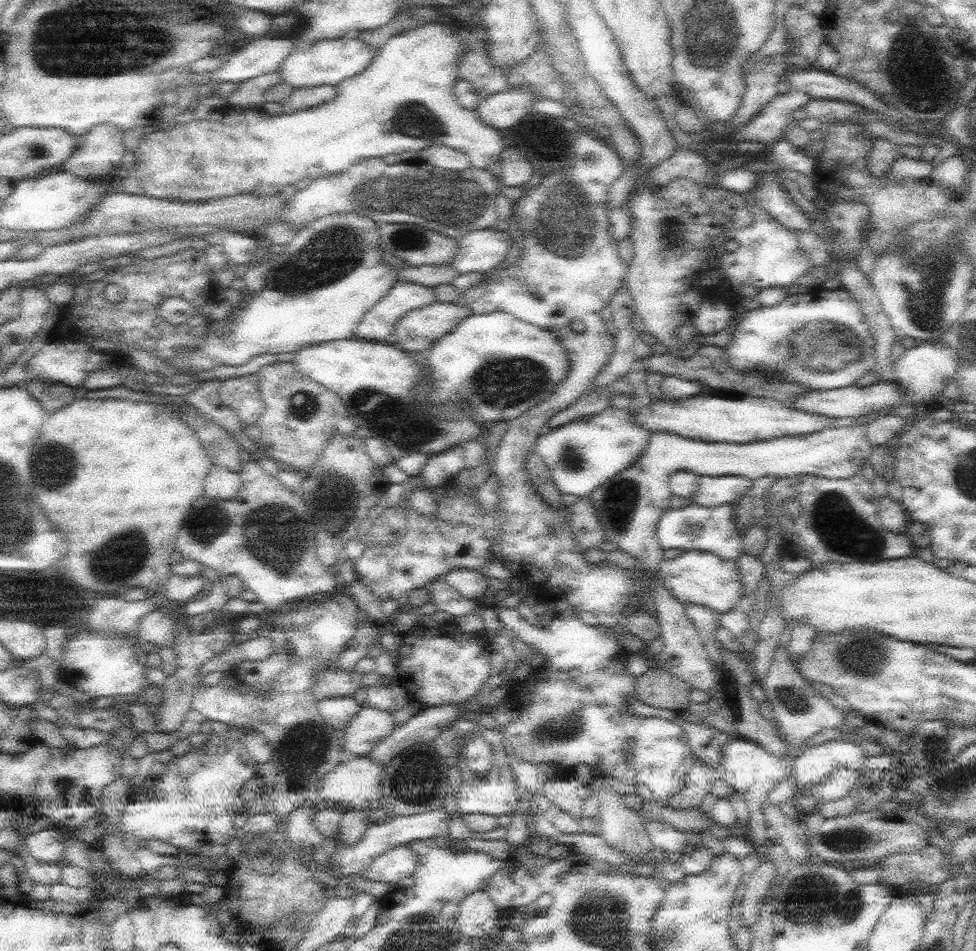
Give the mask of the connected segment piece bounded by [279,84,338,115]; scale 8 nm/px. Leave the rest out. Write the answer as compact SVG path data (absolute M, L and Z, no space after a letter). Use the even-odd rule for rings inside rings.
M324 84L314 88L296 88L288 98L280 100L280 114L292 114L297 110L308 110L320 104L326 104L336 97L336 85Z

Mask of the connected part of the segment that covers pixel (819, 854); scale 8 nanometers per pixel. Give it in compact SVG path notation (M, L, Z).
M874 809L868 812L857 812L845 817L826 819L822 825L815 829L805 829L814 858L821 861L842 862L842 860L885 860L889 854L896 852L920 852L929 845L928 831L918 822L906 820L897 812L885 813Z

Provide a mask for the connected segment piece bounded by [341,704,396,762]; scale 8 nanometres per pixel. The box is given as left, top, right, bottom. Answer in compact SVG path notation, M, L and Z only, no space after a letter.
M365 704L343 730L341 760L348 762L369 754L395 728L392 713Z

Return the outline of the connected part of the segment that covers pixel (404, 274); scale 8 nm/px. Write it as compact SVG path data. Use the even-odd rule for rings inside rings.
M422 265L422 266L408 266L406 268L396 268L398 281L407 280L417 282L422 286L429 286L435 288L441 284L453 284L453 282L460 279L460 271L452 268L450 265Z

